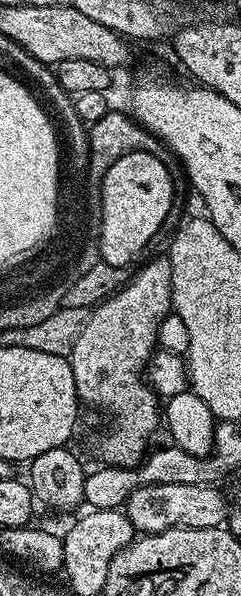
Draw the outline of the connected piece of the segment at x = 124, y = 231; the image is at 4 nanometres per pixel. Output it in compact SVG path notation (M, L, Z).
M128 153L128 157L120 157L108 173L102 178L102 224L99 227L99 253L101 260L108 265L122 266L129 268L131 262L154 238L158 230L166 223L170 215L170 206L174 203L174 179L171 168L164 164L152 153Z

